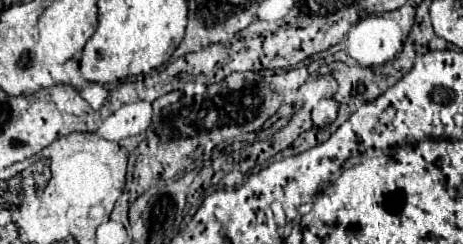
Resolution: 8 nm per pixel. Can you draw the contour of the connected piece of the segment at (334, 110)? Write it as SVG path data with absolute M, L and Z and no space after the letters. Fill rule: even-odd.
M322 99L314 109L312 109L312 121L316 127L326 127L332 123L338 115L338 103L334 99Z

